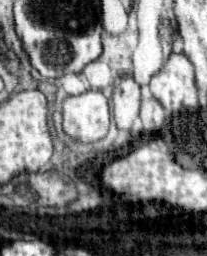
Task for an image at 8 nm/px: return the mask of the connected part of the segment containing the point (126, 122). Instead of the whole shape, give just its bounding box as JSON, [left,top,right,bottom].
[113,74,141,130]

